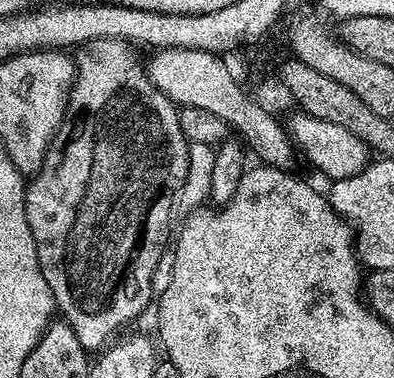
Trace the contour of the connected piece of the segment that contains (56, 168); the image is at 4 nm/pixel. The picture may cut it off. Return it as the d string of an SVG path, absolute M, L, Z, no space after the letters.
M102 39L88 41L76 52L79 54L74 54L74 80L66 95L63 120L60 122L58 129L55 130L49 146L47 146L47 151L43 157L43 165L40 166L38 173L26 182L23 194L25 219L29 219L29 231L33 231L41 275L45 275L45 283L49 283L49 291L55 300L56 310L60 314L63 312L62 320L70 325L79 342L88 351L102 350L116 336L114 333L122 325L129 324L146 307L147 300L150 299L151 295L153 297L151 276L158 269L158 263L161 261L163 253L168 252L169 242L173 237L171 208L176 208L179 190L186 181L190 161L189 143L181 131L179 109L175 102L167 98L151 82L148 70L144 66L143 69L139 66L139 57L131 49L134 48L126 41Z

